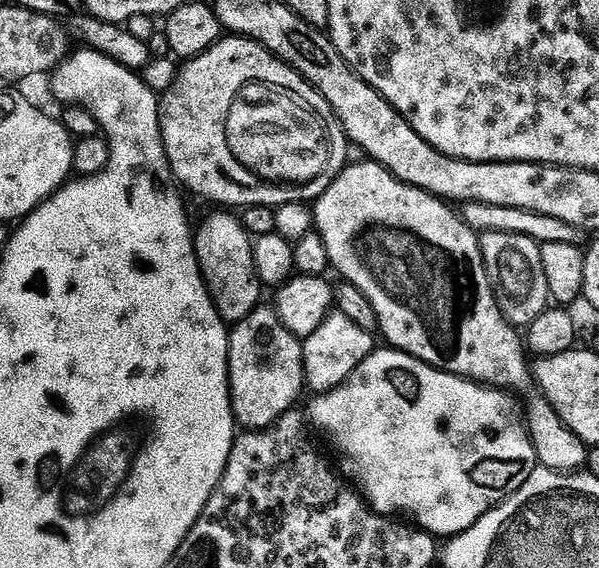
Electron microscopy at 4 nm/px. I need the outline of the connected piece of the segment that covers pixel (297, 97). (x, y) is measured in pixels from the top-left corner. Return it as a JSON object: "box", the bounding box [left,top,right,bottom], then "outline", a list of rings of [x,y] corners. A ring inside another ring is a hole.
{"box":[159,37,349,209],"outline":[[[246,37],[220,38],[207,51],[202,51],[194,59],[188,59],[182,64],[175,84],[162,92],[159,128],[163,131],[163,148],[172,176],[176,180],[179,178],[201,198],[224,203],[227,206],[224,208],[227,209],[274,209],[286,203],[314,201],[325,193],[325,189],[329,189],[331,182],[348,166],[346,149],[349,140],[329,101],[325,101],[322,93],[288,63],[284,63],[260,43]],[[235,91],[263,91],[263,97],[257,99],[269,103],[269,111],[263,107],[265,127],[261,127],[261,133],[277,133],[277,137],[271,141],[283,143],[283,149],[277,149],[277,145],[273,145],[273,153],[261,155],[259,185],[247,183],[245,175],[239,175],[239,165],[233,159],[227,113]],[[265,91],[271,91],[271,101],[265,99]],[[293,113],[305,113],[303,125],[299,125],[301,117],[297,123],[293,123]],[[267,125],[285,125],[291,129],[267,129]]]}

